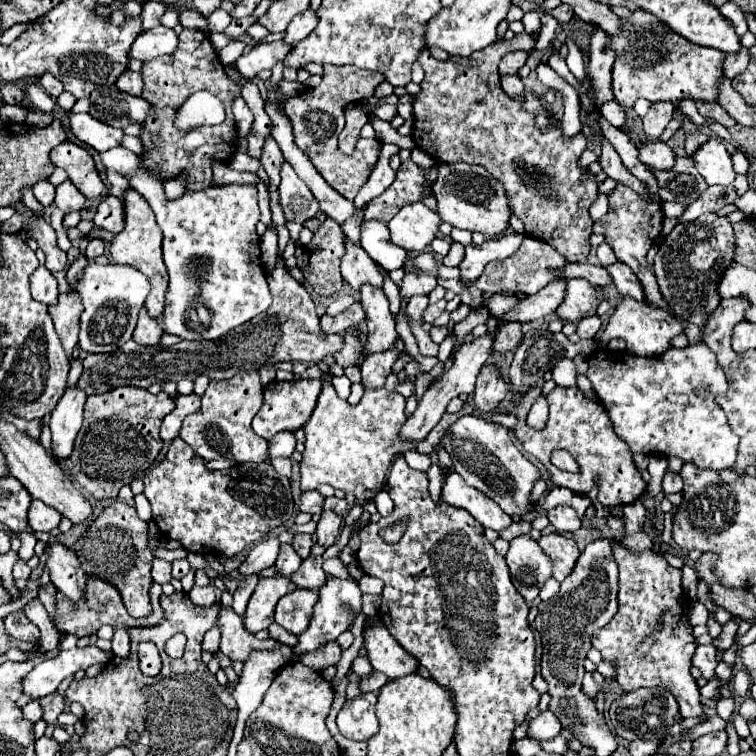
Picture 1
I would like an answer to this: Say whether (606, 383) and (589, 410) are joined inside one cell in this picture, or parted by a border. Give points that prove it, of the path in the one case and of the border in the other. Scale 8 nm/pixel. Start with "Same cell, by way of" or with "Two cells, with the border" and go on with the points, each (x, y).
Two cells, with the border (598, 400), (605, 406), (609, 421), (613, 426), (613, 431), (619, 439), (622, 439), (629, 446), (633, 454)

